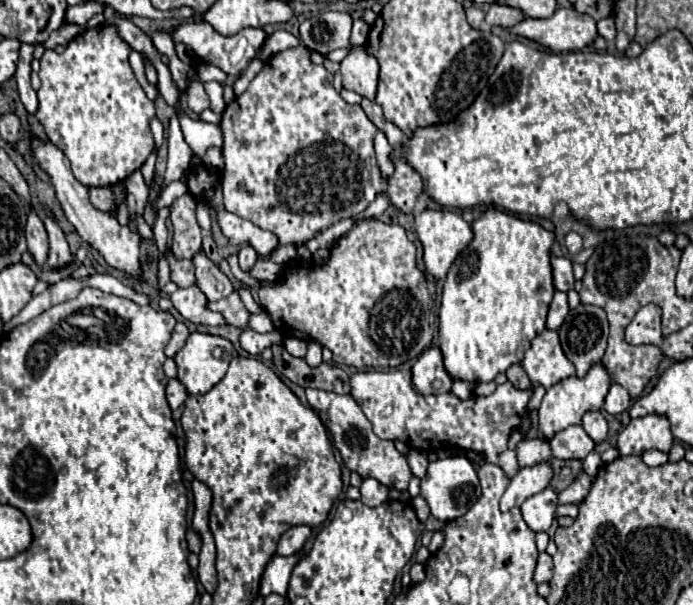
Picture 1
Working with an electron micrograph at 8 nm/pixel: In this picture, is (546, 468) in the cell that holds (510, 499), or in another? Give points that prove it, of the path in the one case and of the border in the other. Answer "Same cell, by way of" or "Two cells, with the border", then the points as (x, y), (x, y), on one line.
Same cell, by way of (511, 492), (534, 487)

